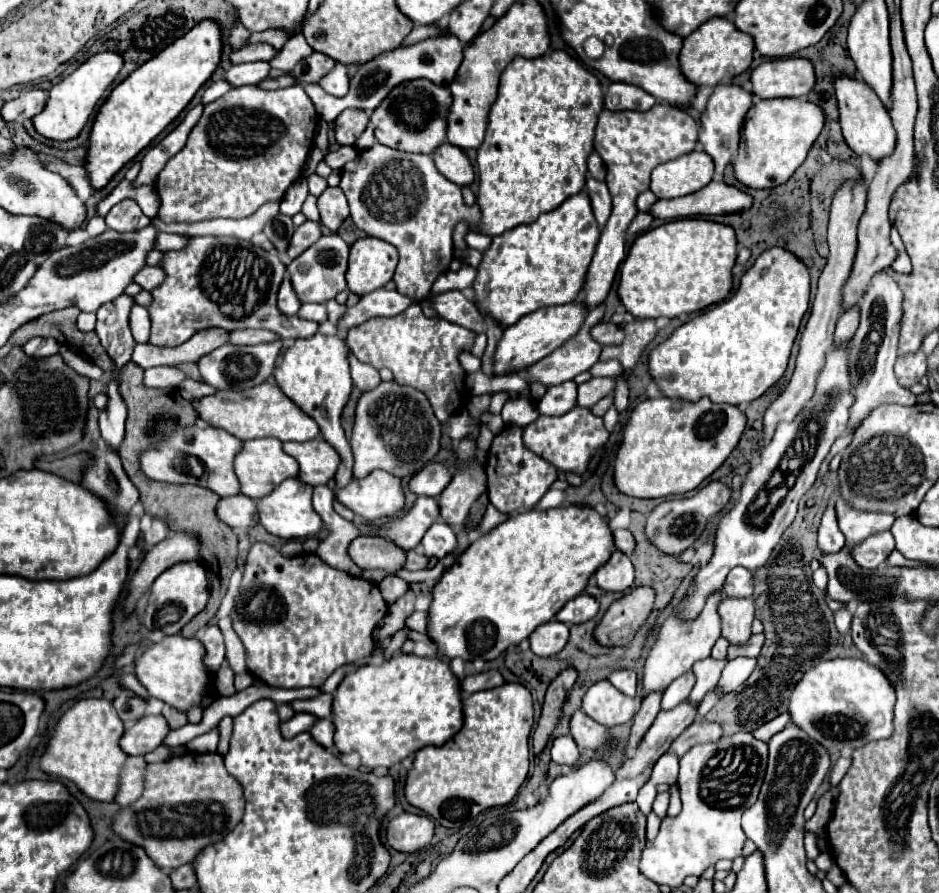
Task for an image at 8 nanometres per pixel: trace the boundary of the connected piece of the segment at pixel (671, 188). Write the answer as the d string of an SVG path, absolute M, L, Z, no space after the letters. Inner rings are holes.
M692 151L678 159L658 165L652 171L652 193L658 199L690 195L712 181L714 161L704 151Z

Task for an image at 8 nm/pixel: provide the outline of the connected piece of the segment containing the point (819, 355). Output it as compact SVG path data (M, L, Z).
M864 179L858 181L858 185L844 183L838 193L834 195L832 209L830 209L830 225L828 225L828 245L830 245L830 255L828 263L822 269L822 275L818 279L818 291L812 301L812 311L810 319L806 323L806 329L802 331L800 337L800 351L796 357L794 373L790 377L790 383L786 389L770 403L768 411L764 413L764 429L762 429L762 445L772 439L778 423L782 421L794 421L798 413L804 409L804 405L810 401L816 389L816 377L824 367L824 355L832 347L832 335L834 335L834 325L838 321L838 315L842 313L842 289L846 283L846 277L850 275L854 255L856 255L856 225L866 209L866 185Z

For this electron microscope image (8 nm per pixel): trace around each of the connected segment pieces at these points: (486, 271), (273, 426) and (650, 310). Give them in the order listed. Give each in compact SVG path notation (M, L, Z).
M580 191L568 197L560 207L542 213L534 223L518 225L500 237L492 239L490 249L482 255L482 263L478 267L478 275L474 281L474 299L484 313L490 313L496 321L504 325L514 325L520 317L548 305L564 305L578 299L590 261L594 257L596 245L600 239L598 223L594 221L594 211L590 205L590 197L586 191Z
M268 381L242 393L218 391L216 395L200 399L200 407L196 409L200 419L204 419L208 425L220 427L242 441L260 437L276 437L280 441L310 441L320 437L318 423L310 415L302 413L302 409L292 405L292 399L288 399L278 385Z
M678 219L642 233L620 267L618 295L638 319L680 317L724 301L732 291L736 233L730 225L708 219Z

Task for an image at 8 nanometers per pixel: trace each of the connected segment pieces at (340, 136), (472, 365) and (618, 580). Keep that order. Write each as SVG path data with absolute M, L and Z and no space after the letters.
M346 109L336 119L336 141L340 145L354 145L368 125L368 113L362 109Z
M460 353L460 361L462 361L462 367L464 367L466 371L472 371L472 373L480 371L482 361L480 361L478 357L474 357L472 353Z
M616 549L608 563L594 573L594 579L604 591L626 591L634 583L634 565L628 555Z

